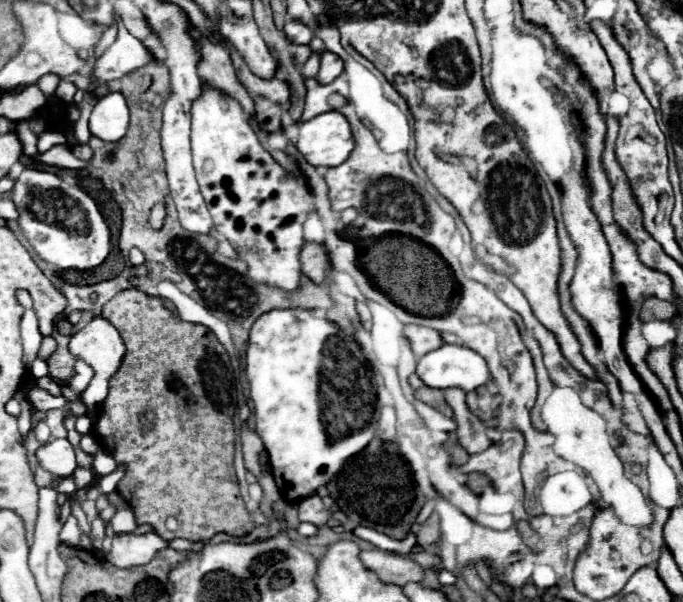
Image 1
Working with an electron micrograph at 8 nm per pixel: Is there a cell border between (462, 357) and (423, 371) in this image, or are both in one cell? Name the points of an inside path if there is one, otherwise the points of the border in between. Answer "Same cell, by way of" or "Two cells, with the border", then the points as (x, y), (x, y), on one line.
Same cell, by way of (440, 358)

